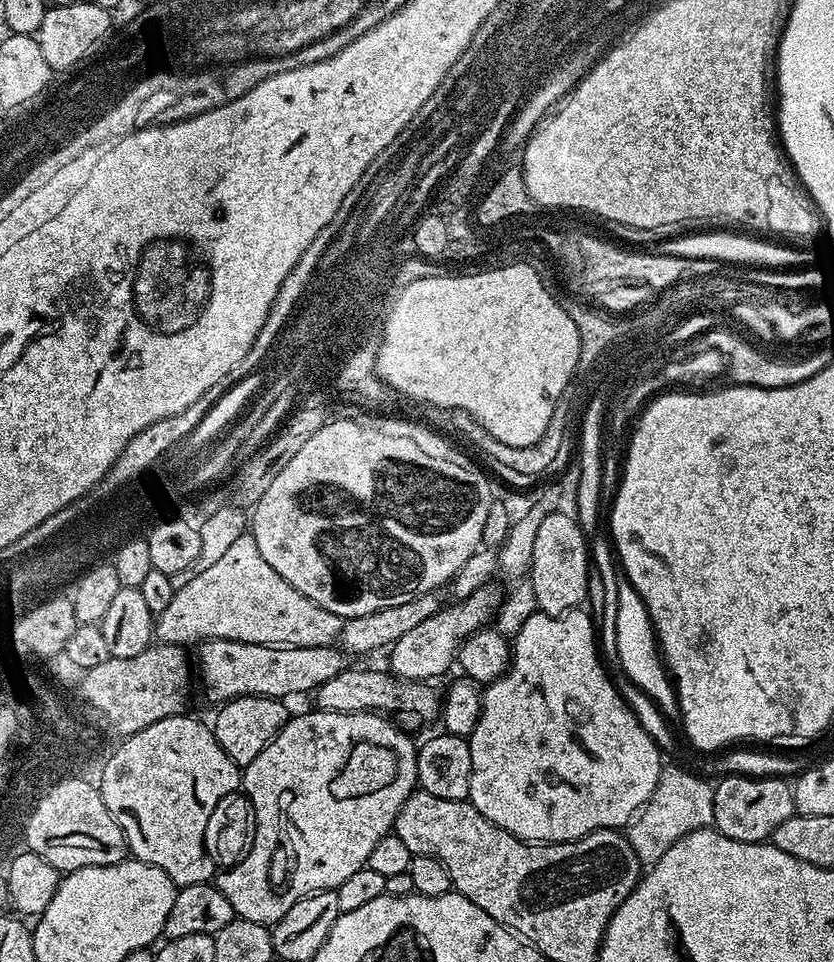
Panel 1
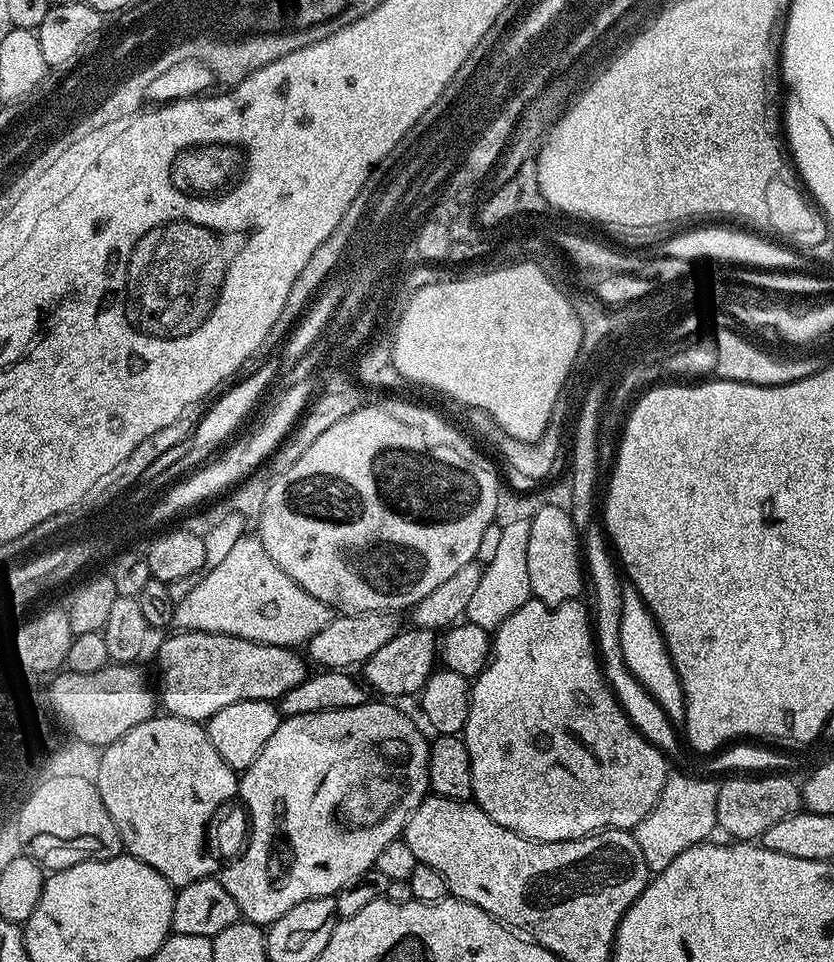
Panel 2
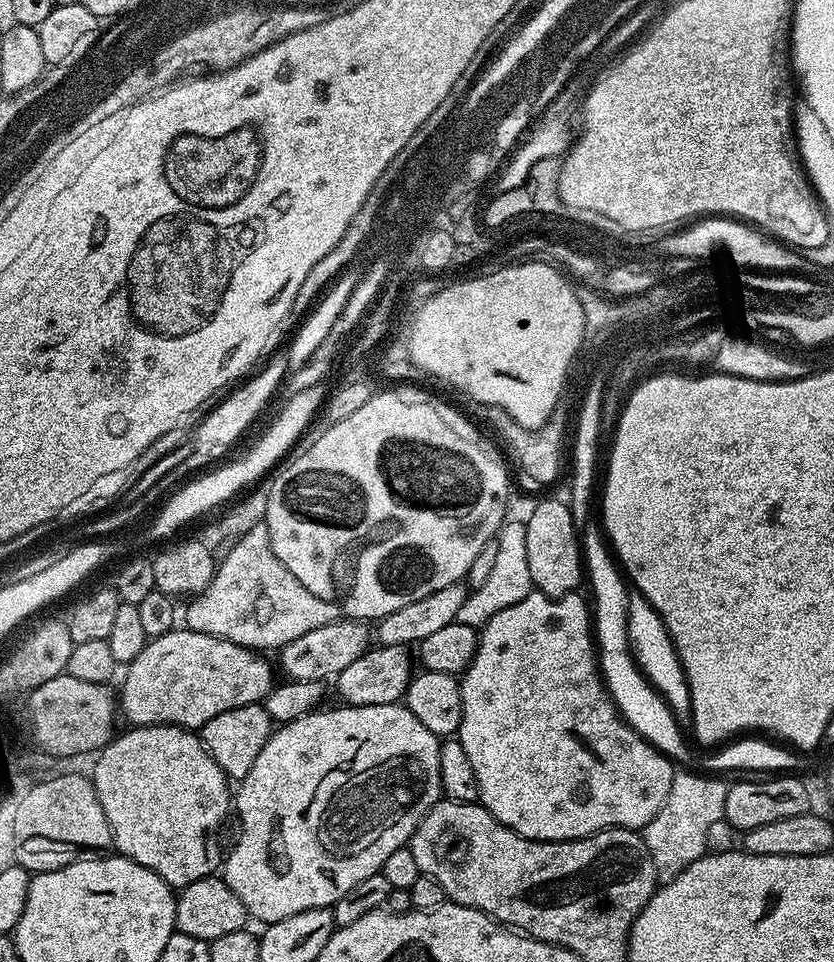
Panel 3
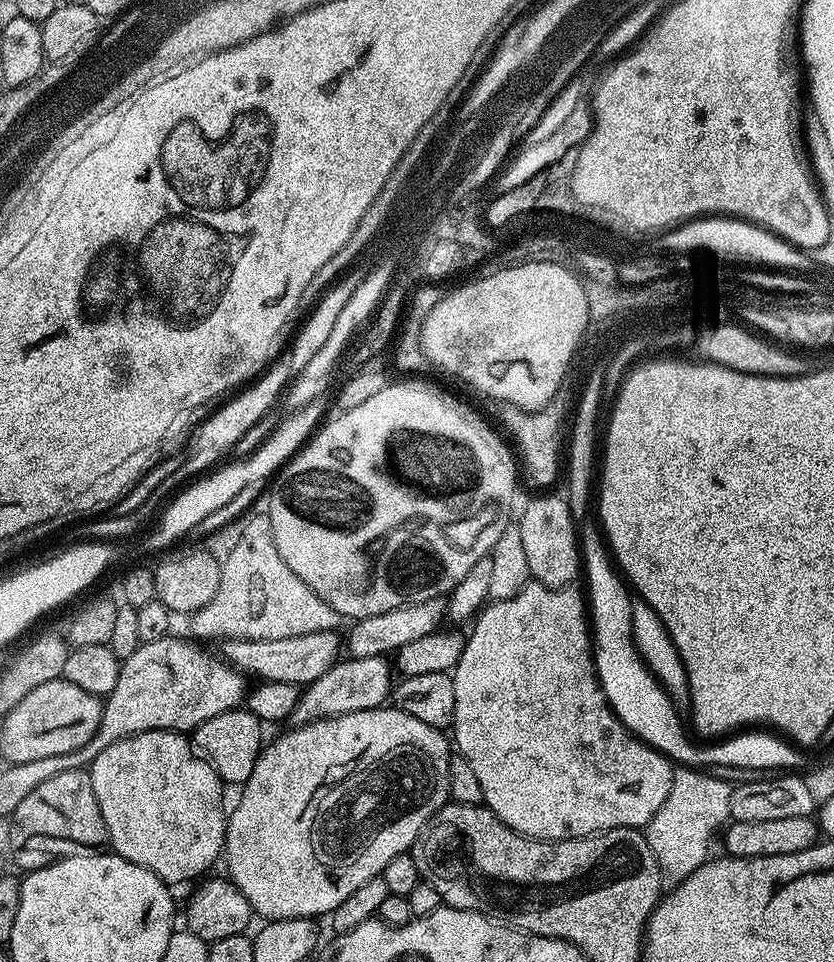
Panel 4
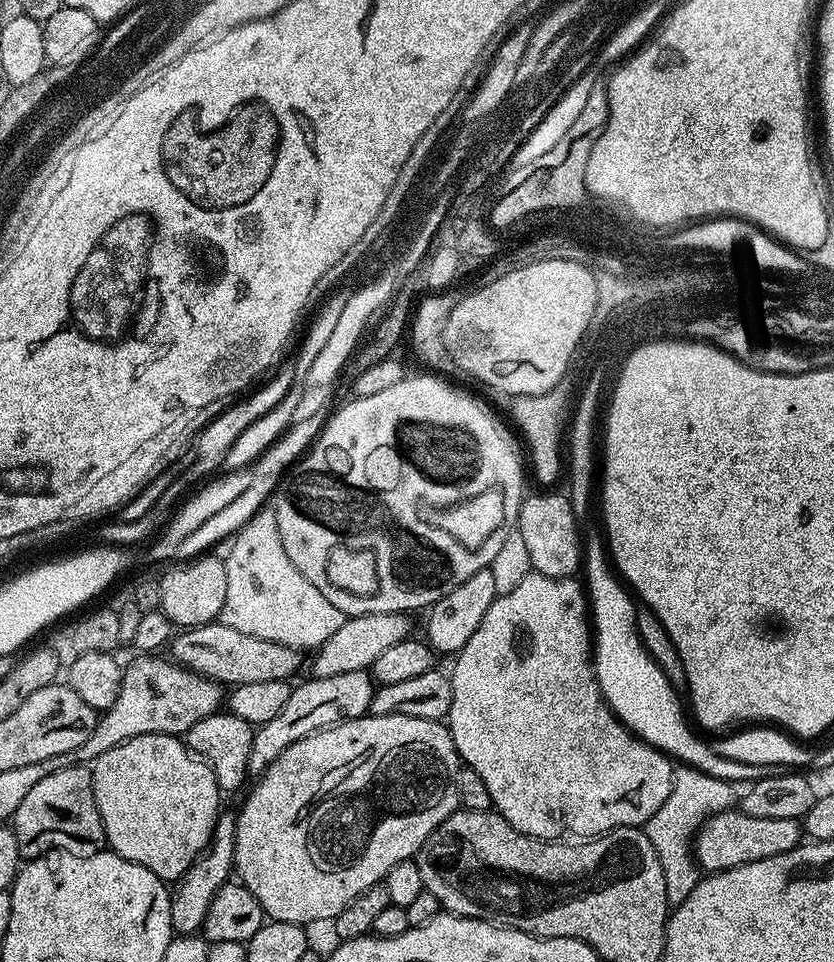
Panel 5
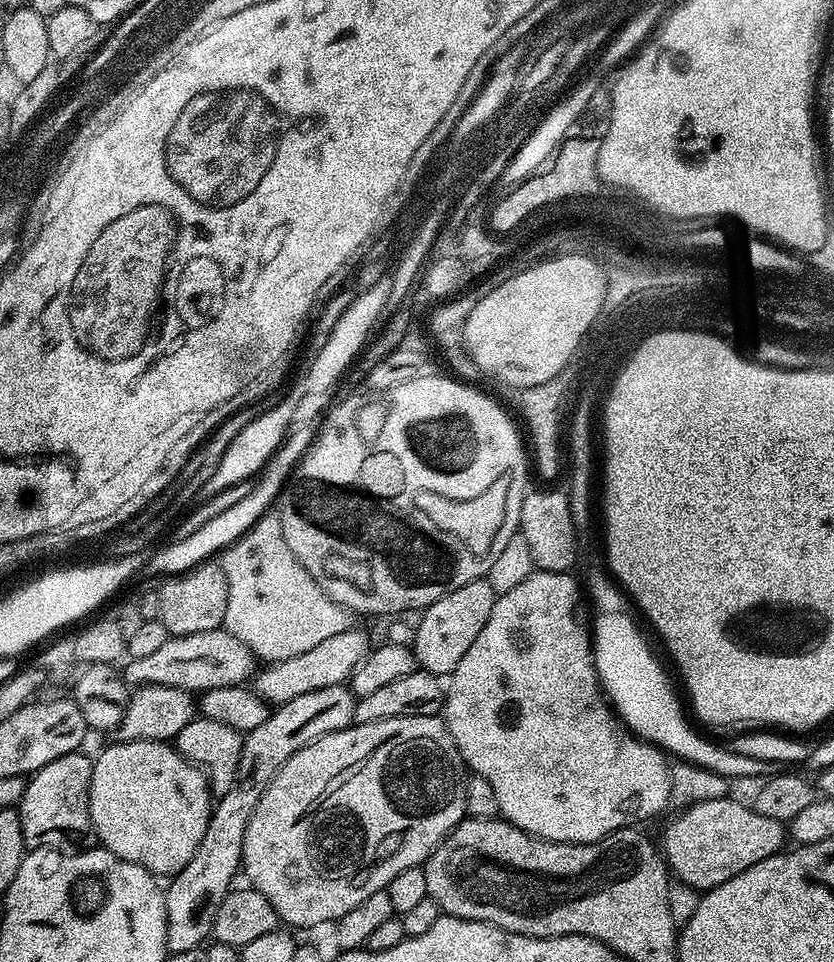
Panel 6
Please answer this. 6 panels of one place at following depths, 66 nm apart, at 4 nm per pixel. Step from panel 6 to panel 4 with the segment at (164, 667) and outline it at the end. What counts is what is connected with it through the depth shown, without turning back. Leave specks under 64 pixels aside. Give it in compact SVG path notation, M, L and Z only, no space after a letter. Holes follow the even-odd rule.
M336 630L269 640L228 638L223 641L223 644L223 659L238 671L249 677L260 676L256 678L264 682L290 682L297 686L307 686L322 678L322 674L326 674L326 670L330 670L341 659L340 650L342 654L342 636Z

